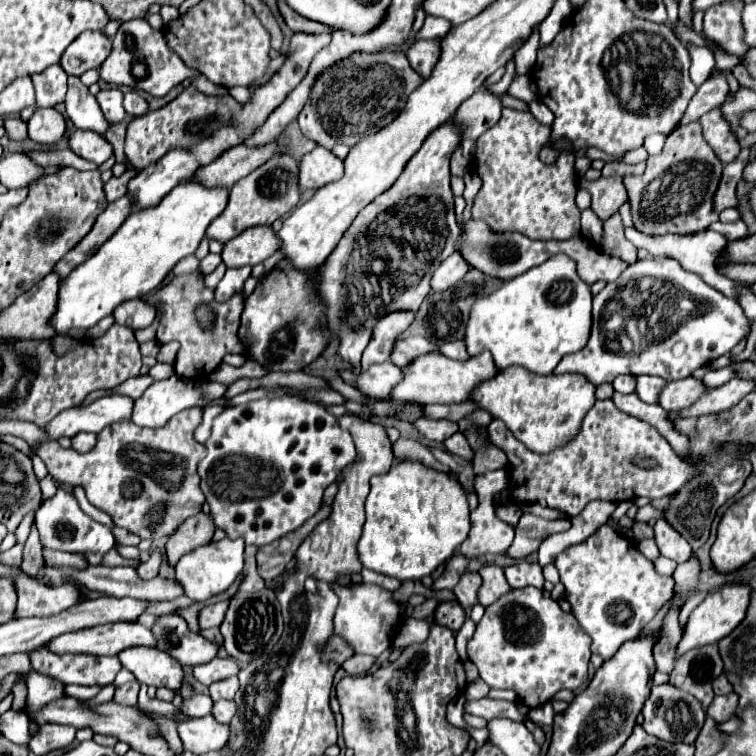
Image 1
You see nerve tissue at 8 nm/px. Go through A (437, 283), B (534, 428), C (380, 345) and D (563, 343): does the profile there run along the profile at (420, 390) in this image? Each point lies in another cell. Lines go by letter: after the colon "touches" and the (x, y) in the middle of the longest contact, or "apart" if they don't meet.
A: apart
B: touches (479, 382)
C: apart
D: touches (491, 357)

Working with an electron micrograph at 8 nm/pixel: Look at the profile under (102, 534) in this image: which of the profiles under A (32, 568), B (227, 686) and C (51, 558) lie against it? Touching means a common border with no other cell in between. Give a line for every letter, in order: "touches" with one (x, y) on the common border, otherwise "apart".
A: touches (39, 535)
B: apart
C: touches (69, 552)

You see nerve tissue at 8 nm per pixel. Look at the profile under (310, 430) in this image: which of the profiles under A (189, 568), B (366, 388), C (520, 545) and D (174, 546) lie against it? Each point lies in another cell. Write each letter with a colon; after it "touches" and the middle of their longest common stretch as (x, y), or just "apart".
A: touches (237, 538)
B: apart
C: apart
D: touches (212, 521)

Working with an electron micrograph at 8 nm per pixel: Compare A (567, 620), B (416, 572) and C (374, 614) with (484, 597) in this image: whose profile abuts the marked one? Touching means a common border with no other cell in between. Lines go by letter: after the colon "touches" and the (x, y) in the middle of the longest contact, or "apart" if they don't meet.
A: touches (497, 598)
B: apart
C: apart

